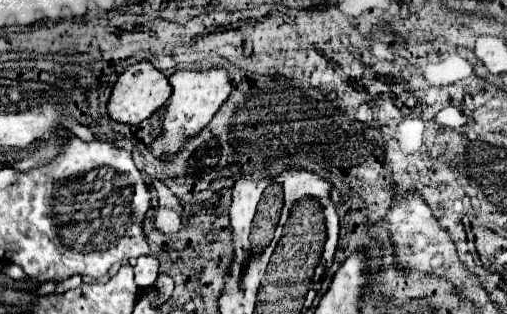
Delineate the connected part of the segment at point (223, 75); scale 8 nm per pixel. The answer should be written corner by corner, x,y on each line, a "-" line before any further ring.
224,67
210,69
178,69
168,77
172,85
172,95
168,101
168,111
164,115
162,135
152,143
152,153
156,157
166,157
182,149
182,139
196,135
206,123
214,117
220,105
232,91
232,83
228,79
228,71

